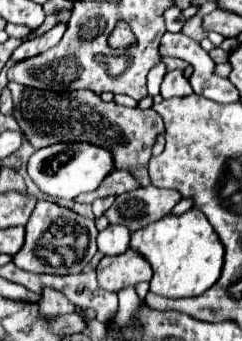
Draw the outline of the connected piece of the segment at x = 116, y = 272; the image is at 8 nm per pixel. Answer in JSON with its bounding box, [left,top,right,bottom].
[97,251,151,291]

